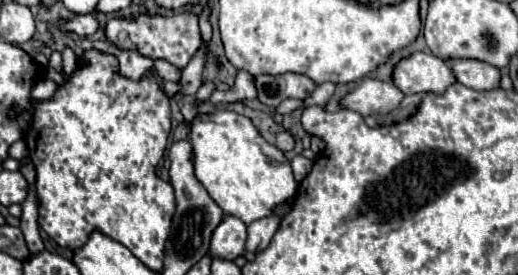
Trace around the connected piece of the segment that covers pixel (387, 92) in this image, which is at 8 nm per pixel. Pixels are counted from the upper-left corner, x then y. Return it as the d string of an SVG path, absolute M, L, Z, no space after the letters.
M362 79L348 95L342 97L340 105L344 109L352 109L362 117L390 113L400 105L404 93L392 81L378 81L378 79Z

